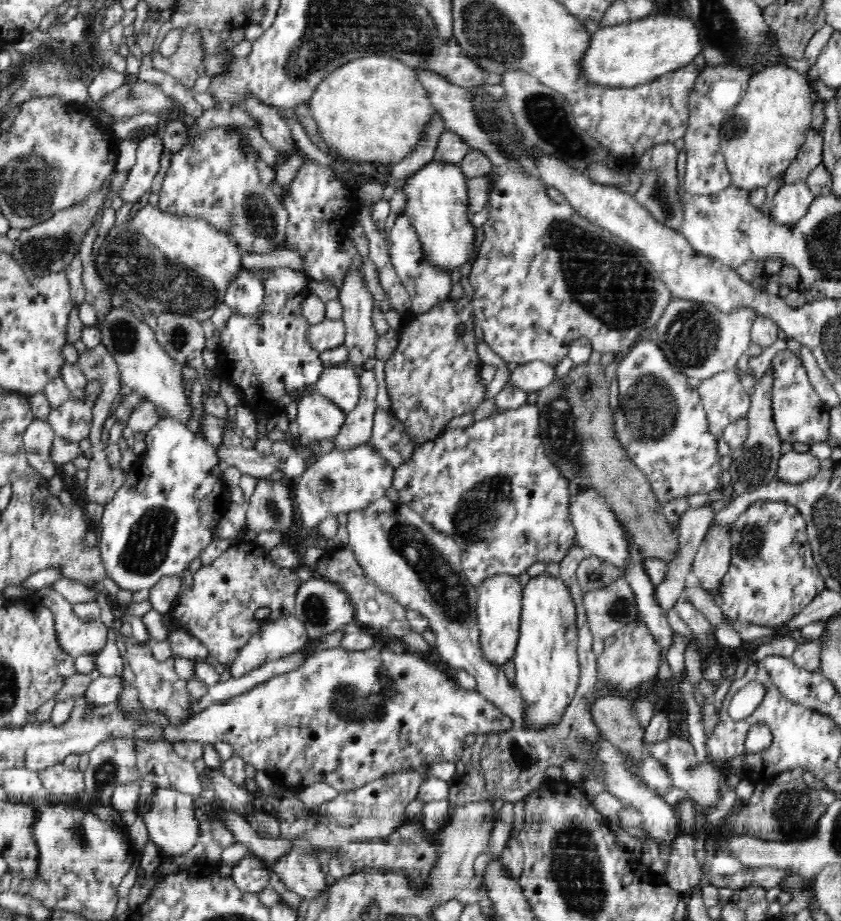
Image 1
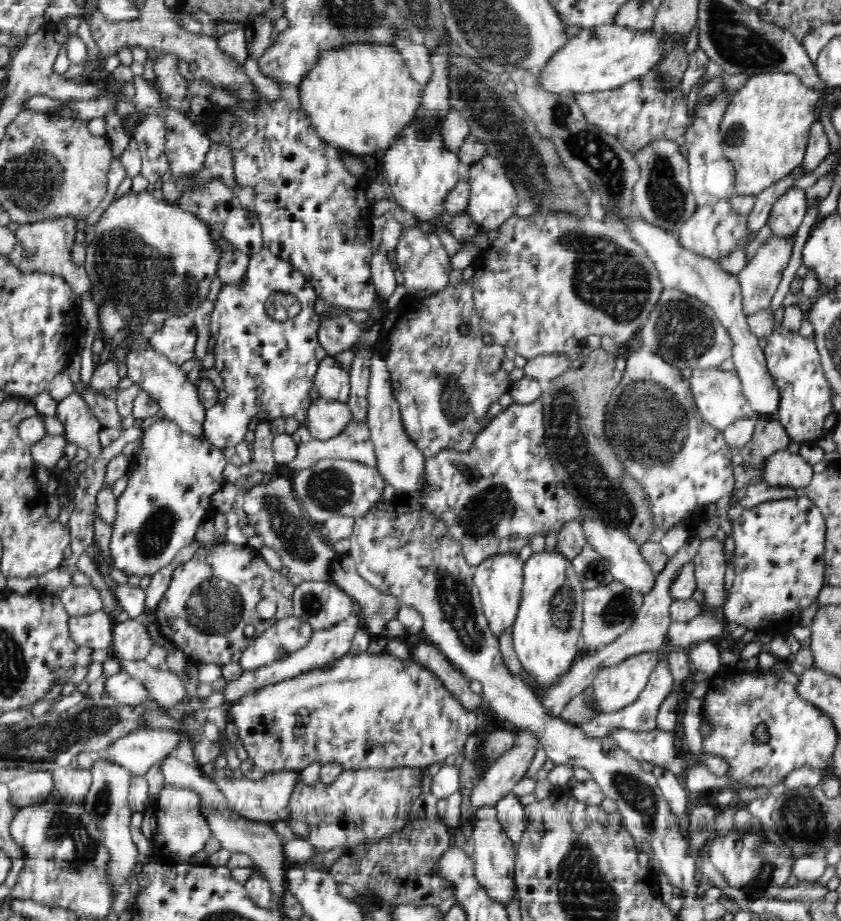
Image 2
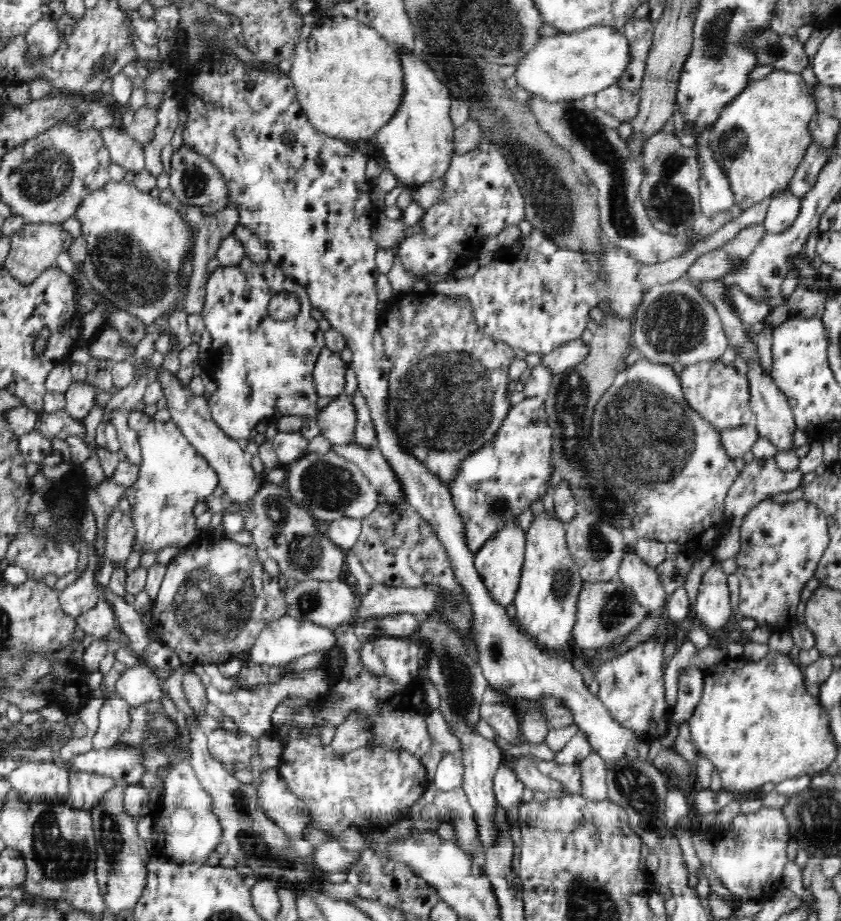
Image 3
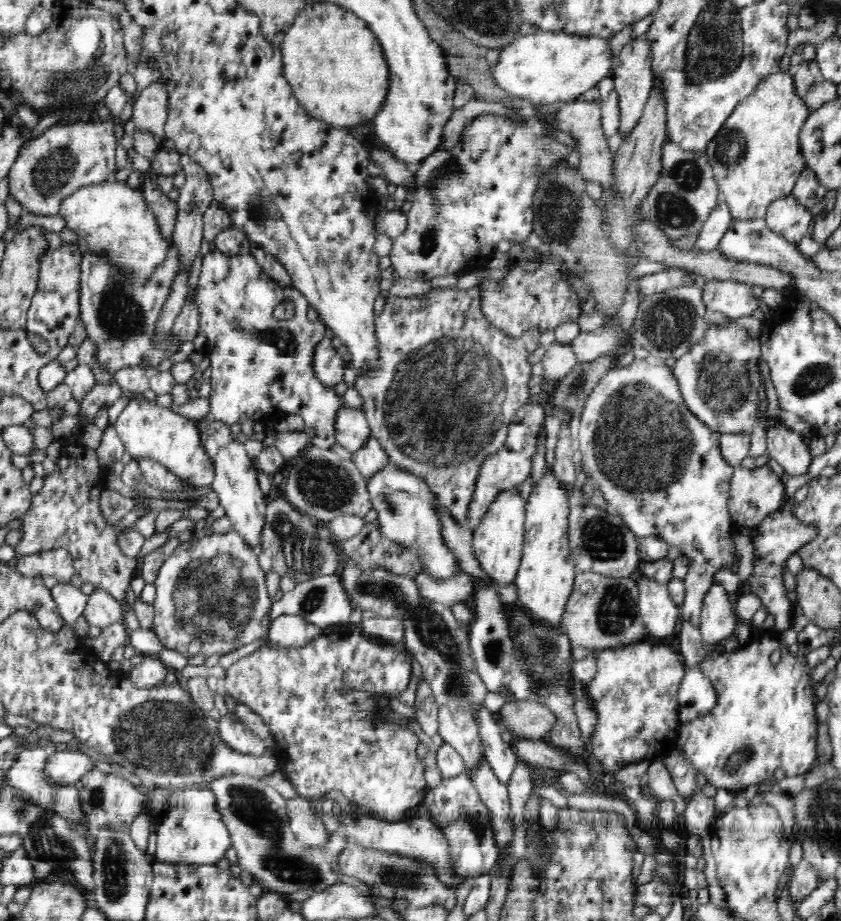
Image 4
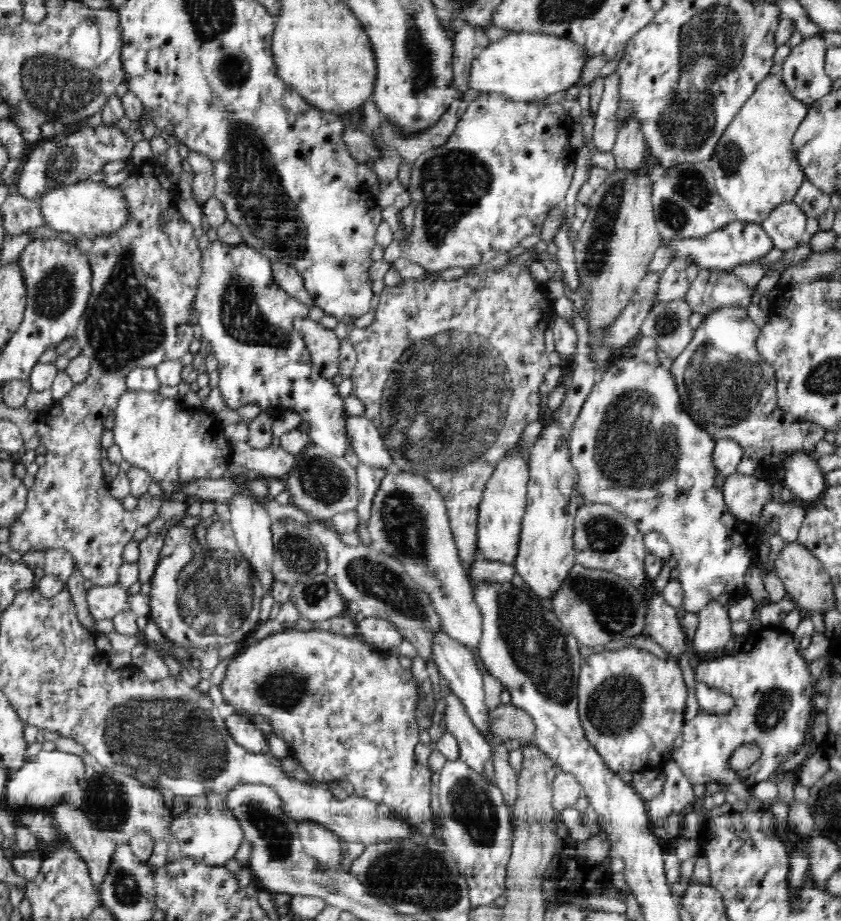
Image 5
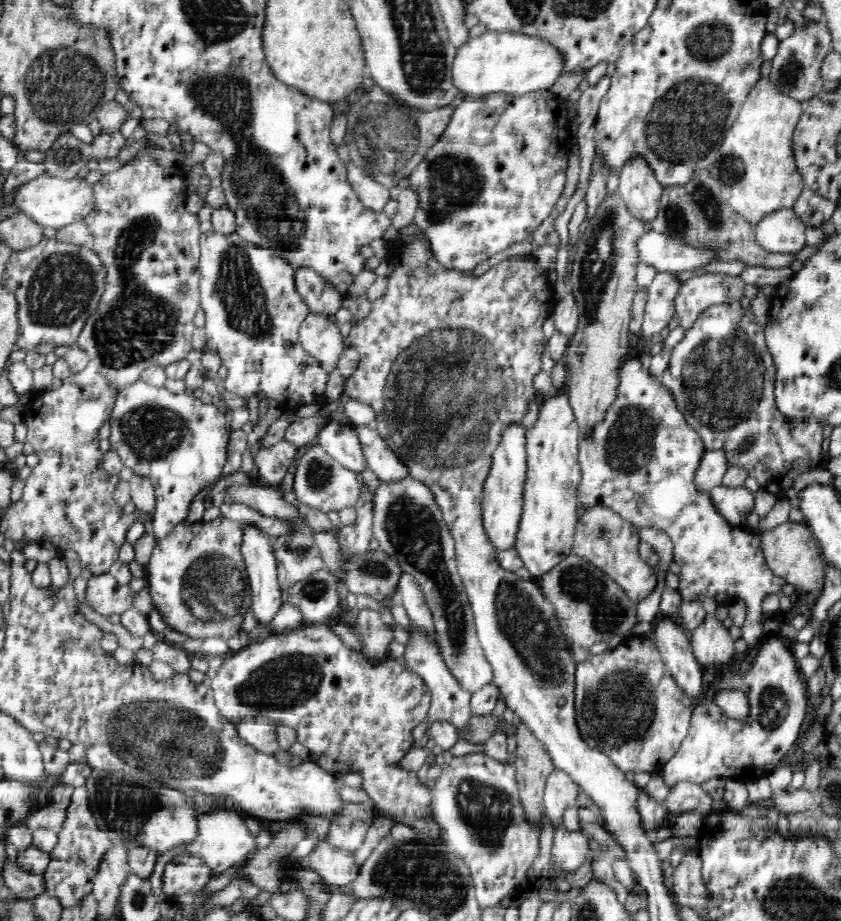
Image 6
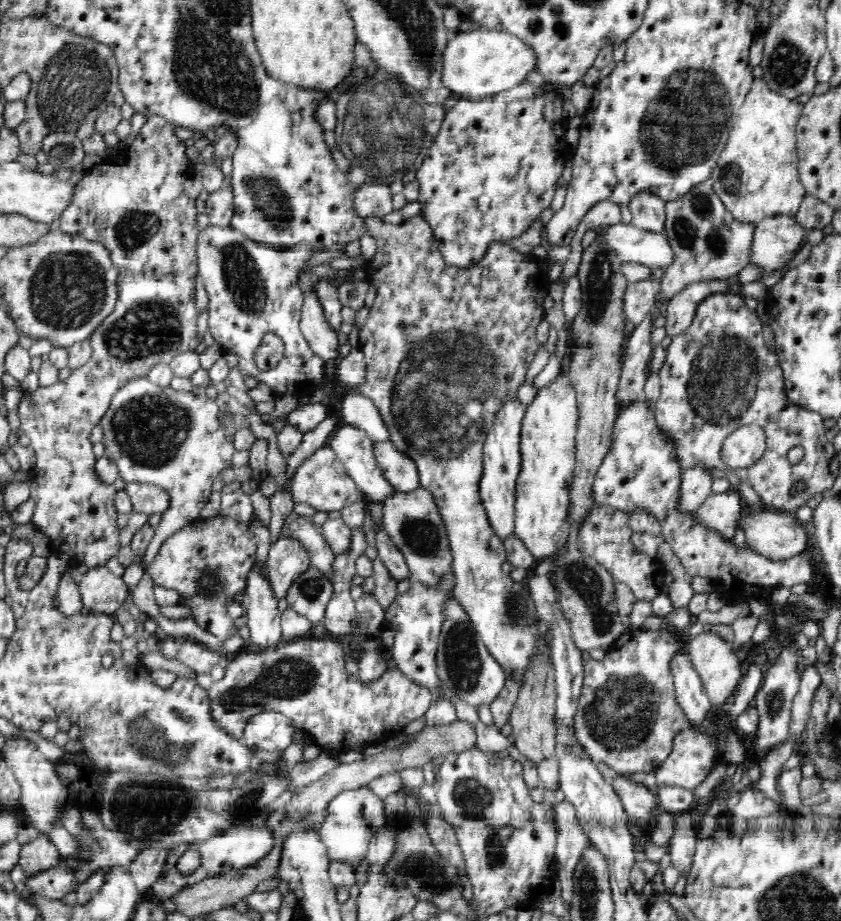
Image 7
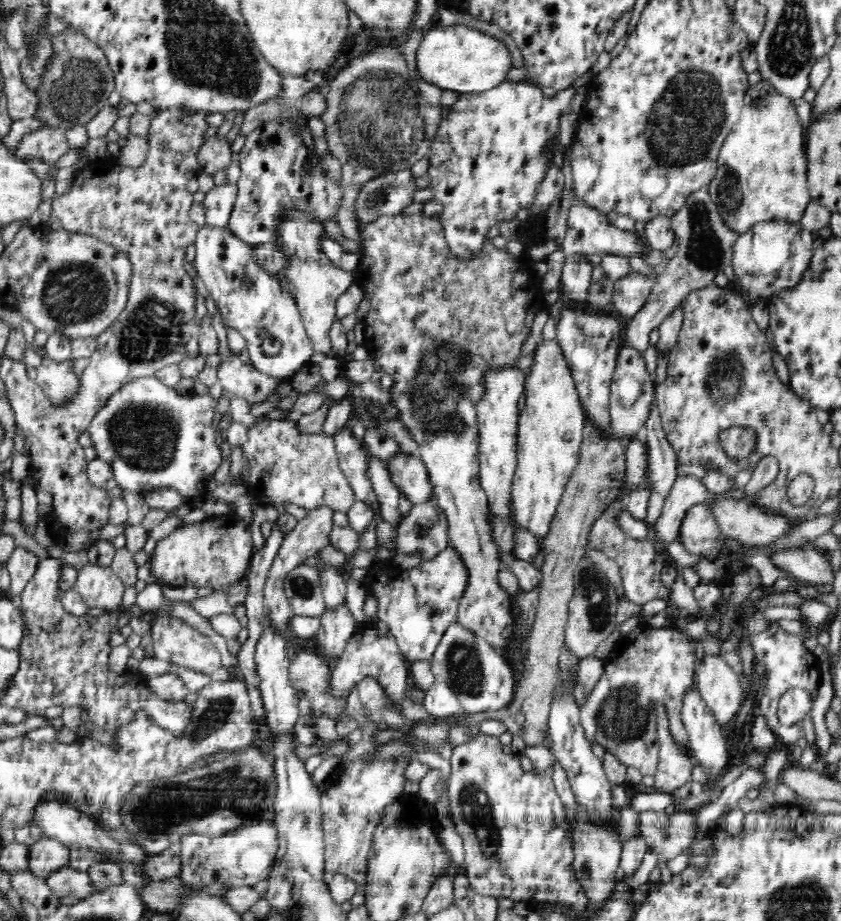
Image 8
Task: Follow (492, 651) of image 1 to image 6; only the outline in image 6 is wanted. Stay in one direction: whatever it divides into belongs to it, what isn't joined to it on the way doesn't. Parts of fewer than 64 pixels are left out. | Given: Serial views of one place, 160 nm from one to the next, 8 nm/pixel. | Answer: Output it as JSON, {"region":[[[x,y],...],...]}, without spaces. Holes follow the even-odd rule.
{"region":[[[520,421],[503,427],[502,438],[491,455],[491,470],[483,483],[482,517],[486,535],[498,551],[515,547],[523,512],[523,487],[527,478],[526,433]]]}

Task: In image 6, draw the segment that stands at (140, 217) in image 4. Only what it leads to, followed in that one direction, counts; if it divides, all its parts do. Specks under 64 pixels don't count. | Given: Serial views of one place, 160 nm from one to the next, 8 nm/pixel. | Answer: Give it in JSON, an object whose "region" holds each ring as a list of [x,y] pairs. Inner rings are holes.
{"region":[[[44,172],[30,182],[20,183],[5,200],[11,201],[18,209],[22,209],[22,212],[33,218],[43,229],[46,226],[59,229],[72,222],[78,222],[93,209],[91,187],[92,183],[77,176],[65,179]]]}

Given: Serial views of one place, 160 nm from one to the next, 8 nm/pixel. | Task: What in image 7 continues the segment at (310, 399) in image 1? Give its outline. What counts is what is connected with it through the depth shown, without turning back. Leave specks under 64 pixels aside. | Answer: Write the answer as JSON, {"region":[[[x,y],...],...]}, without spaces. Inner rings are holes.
{"region":[[[375,443],[374,454],[379,470],[382,470],[382,475],[394,487],[394,491],[414,493],[421,488],[417,463],[409,455],[402,454],[394,443]]]}

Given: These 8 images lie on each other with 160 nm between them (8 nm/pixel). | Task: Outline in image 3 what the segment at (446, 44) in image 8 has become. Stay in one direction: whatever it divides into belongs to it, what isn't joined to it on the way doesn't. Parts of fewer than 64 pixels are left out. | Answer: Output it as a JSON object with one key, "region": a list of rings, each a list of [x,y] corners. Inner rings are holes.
{"region":[[[602,25],[544,37],[518,60],[513,80],[515,85],[548,102],[586,99],[616,85],[620,76],[624,75],[633,58],[628,42],[622,30]]]}

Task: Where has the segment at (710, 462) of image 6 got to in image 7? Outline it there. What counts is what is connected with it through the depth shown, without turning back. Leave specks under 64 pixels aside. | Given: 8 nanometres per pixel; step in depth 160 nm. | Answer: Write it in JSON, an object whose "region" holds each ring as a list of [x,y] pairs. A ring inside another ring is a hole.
{"region":[[[708,468],[684,469],[680,484],[681,514],[694,514],[713,494],[713,479]]]}

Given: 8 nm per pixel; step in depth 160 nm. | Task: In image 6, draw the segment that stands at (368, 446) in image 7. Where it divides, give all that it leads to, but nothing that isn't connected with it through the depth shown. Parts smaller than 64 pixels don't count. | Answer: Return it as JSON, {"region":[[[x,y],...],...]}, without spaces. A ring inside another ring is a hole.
{"region":[[[328,420],[315,443],[347,470],[362,474],[369,467],[355,426]]]}

